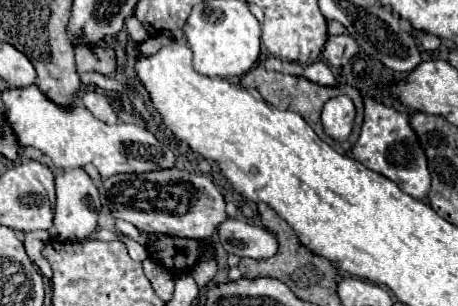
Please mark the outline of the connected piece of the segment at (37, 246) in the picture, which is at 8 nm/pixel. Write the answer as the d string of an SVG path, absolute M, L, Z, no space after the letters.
M36 231L36 233L26 233L26 237L24 237L24 247L26 247L26 251L28 251L28 255L30 255L30 259L40 267L40 271L42 271L42 275L46 277L46 279L50 279L50 275L52 275L52 269L48 267L48 263L46 263L46 259L42 257L42 247L48 243L48 235L44 233L44 231Z

